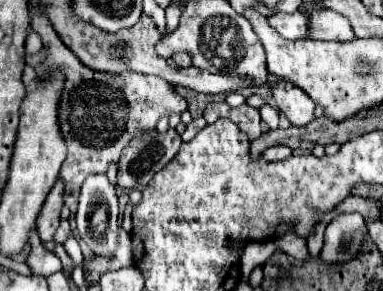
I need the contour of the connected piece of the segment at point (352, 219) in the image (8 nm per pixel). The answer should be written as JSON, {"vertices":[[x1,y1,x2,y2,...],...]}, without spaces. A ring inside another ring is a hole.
{"vertices":[[359,213,339,215,327,225,323,247,361,247,363,237,367,237,367,229]]}

